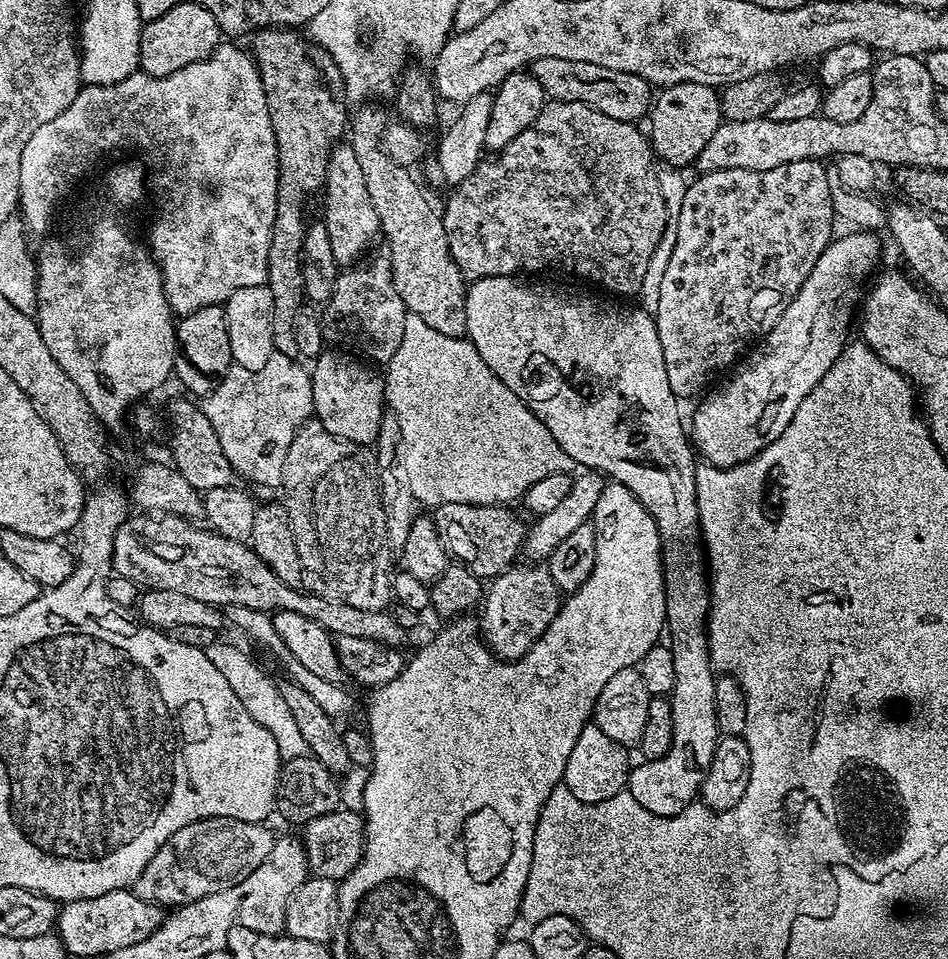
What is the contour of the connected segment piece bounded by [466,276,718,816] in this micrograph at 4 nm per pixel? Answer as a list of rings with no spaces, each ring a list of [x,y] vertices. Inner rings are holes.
[[[482,276],[473,280],[466,288],[466,333],[467,339],[478,350],[482,362],[490,366],[490,370],[498,377],[505,386],[509,388],[523,402],[539,420],[544,423],[544,428],[550,430],[554,442],[562,446],[565,457],[572,460],[584,470],[599,470],[609,481],[626,486],[630,494],[638,498],[642,508],[654,518],[656,529],[660,535],[660,555],[664,569],[664,599],[662,606],[668,613],[670,619],[666,624],[667,635],[672,635],[670,647],[674,654],[674,686],[670,693],[672,701],[672,717],[674,718],[674,736],[670,742],[670,750],[657,760],[644,760],[640,765],[633,767],[628,774],[626,791],[634,794],[634,798],[641,806],[646,806],[650,814],[662,814],[673,816],[681,809],[693,803],[699,797],[700,787],[704,781],[704,772],[714,758],[718,729],[716,726],[716,699],[714,698],[714,686],[716,676],[712,667],[712,659],[708,657],[708,609],[710,607],[710,572],[706,567],[706,549],[704,538],[700,531],[700,515],[698,514],[698,502],[696,501],[696,470],[697,465],[692,464],[694,457],[693,447],[686,432],[686,424],[680,421],[681,401],[670,390],[670,382],[666,382],[666,362],[662,362],[662,342],[658,342],[658,330],[653,321],[651,311],[643,312],[640,308],[627,308],[627,303],[617,302],[612,298],[605,298],[603,295],[591,296],[588,292],[548,292],[544,284],[523,284],[516,276]]]

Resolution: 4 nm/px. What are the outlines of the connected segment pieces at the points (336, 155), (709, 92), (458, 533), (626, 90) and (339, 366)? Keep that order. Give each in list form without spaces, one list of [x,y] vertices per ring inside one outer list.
[[[337,143],[329,152],[328,165],[325,166],[323,196],[322,222],[330,238],[330,250],[334,250],[337,265],[351,265],[360,258],[358,256],[380,232],[378,212],[374,210],[374,202],[370,202],[370,194],[366,194],[366,178],[362,178],[362,165],[355,157],[351,143]]]
[[[698,82],[670,84],[659,89],[650,108],[652,151],[668,164],[680,168],[683,164],[699,161],[700,152],[714,138],[714,130],[722,122],[720,115],[720,92],[713,85]]]
[[[437,504],[434,519],[438,538],[444,549],[476,576],[494,578],[517,559],[516,552],[518,556],[525,538],[525,522],[523,524],[510,509],[498,504]]]
[[[540,56],[532,61],[530,73],[548,100],[582,102],[610,118],[629,122],[639,121],[639,116],[649,111],[650,101],[654,96],[650,85],[636,74],[610,70],[610,66],[594,66],[594,62],[574,62],[570,58]]]
[[[325,350],[316,357],[310,370],[315,417],[328,433],[361,446],[376,442],[386,410],[383,377],[371,368],[343,351]]]

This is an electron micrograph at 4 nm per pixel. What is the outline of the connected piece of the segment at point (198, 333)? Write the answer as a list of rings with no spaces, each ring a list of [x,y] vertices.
[[[211,304],[198,309],[194,314],[179,317],[176,324],[174,376],[193,392],[193,397],[203,398],[214,391],[231,367],[233,363],[230,354],[230,330],[226,326],[226,316],[221,305]]]

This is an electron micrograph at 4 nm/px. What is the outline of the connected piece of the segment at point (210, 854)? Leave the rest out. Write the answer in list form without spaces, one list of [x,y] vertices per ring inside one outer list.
[[[211,816],[205,820],[190,822],[182,826],[182,830],[170,834],[170,838],[158,850],[158,854],[154,854],[150,862],[146,862],[146,870],[138,874],[138,878],[130,885],[130,891],[138,898],[161,906],[189,904],[198,898],[218,894],[218,890],[226,890],[242,882],[242,878],[254,874],[254,870],[258,870],[258,866],[266,862],[266,854],[274,850],[276,836],[274,832],[264,827],[268,826],[263,823],[242,822],[238,818],[222,818],[221,816]]]

